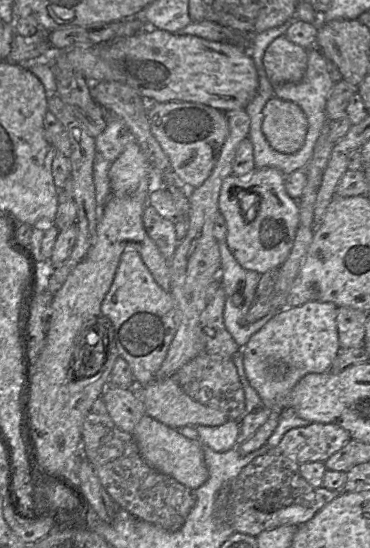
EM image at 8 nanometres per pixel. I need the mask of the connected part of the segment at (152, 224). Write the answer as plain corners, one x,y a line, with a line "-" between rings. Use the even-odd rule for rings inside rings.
150,204
146,205
142,220
146,232
155,242
163,257
169,261
179,243
176,237
175,223
162,217

